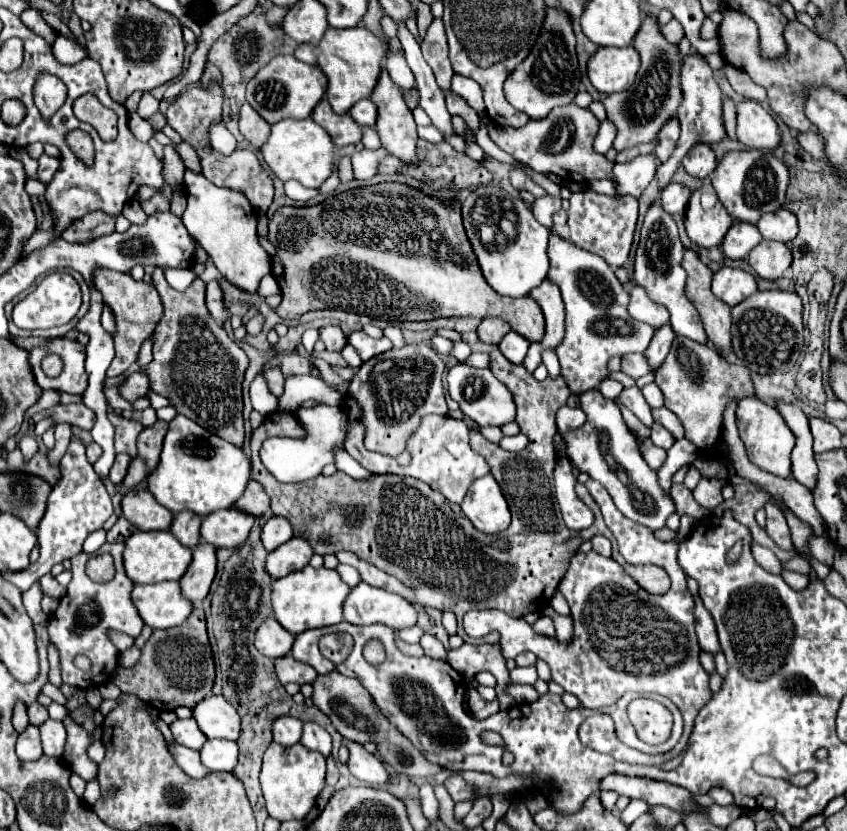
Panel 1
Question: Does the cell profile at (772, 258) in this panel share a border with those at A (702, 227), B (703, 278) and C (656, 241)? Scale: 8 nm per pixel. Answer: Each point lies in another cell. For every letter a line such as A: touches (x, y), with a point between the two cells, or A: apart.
A: apart
B: apart
C: apart

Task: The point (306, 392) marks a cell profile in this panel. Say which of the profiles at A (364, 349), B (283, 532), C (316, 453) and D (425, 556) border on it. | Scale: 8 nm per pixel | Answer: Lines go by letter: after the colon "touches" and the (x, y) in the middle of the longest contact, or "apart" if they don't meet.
A: apart
B: apart
C: touches (328, 405)
D: touches (284, 411)

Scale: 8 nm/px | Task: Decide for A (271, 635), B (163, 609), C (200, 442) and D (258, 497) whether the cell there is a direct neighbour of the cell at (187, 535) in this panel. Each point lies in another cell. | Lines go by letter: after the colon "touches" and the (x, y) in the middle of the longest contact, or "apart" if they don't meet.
A: apart
B: apart
C: touches (190, 511)
D: apart

